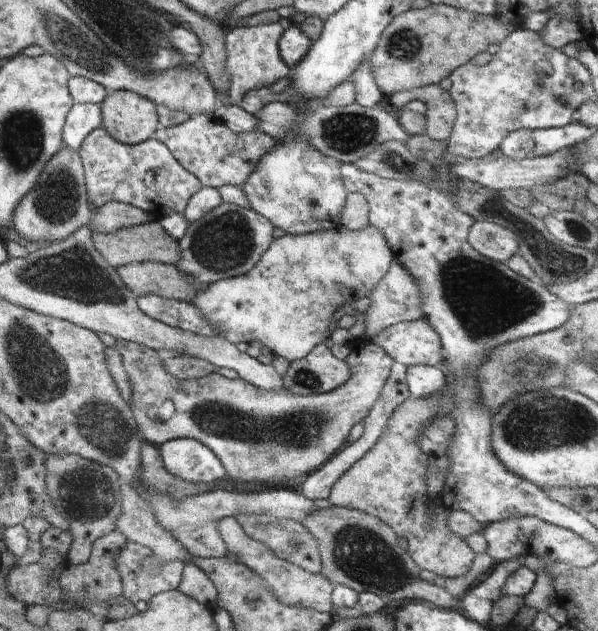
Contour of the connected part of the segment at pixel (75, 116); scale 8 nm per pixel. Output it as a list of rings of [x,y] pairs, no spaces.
[[[73,103],[64,126],[65,145],[79,150],[82,141],[98,127],[102,127],[101,105]]]

